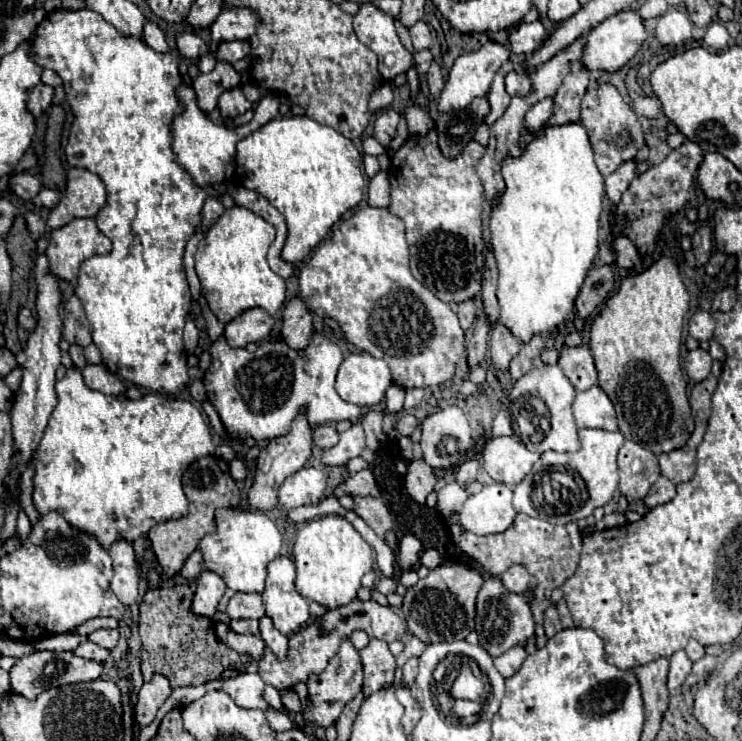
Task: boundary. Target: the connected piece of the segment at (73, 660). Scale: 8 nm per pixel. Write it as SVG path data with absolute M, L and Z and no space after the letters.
M35 651L31 655L21 657L15 667L9 671L11 675L11 691L13 693L21 693L27 699L35 699L39 693L47 691L49 687L57 687L65 685L65 683L79 683L79 681L93 681L99 679L103 673L103 663L93 661L93 659L83 659L77 657L73 651Z

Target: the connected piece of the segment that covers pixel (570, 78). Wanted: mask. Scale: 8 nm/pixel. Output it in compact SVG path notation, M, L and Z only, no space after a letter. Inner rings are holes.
M573 67L553 97L555 111L545 123L545 127L579 121L579 103L587 91L587 83L589 83L589 71L581 71L581 67Z

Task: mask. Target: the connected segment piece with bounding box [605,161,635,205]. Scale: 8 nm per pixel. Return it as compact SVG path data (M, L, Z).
M635 161L623 163L613 175L605 177L605 193L613 205L621 201L621 195L627 191L633 177L635 177Z

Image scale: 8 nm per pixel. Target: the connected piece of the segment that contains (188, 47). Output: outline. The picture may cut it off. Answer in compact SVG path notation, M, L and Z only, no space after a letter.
M189 33L177 35L177 47L187 59L197 59L199 55L205 53L205 43L197 35L189 35Z

